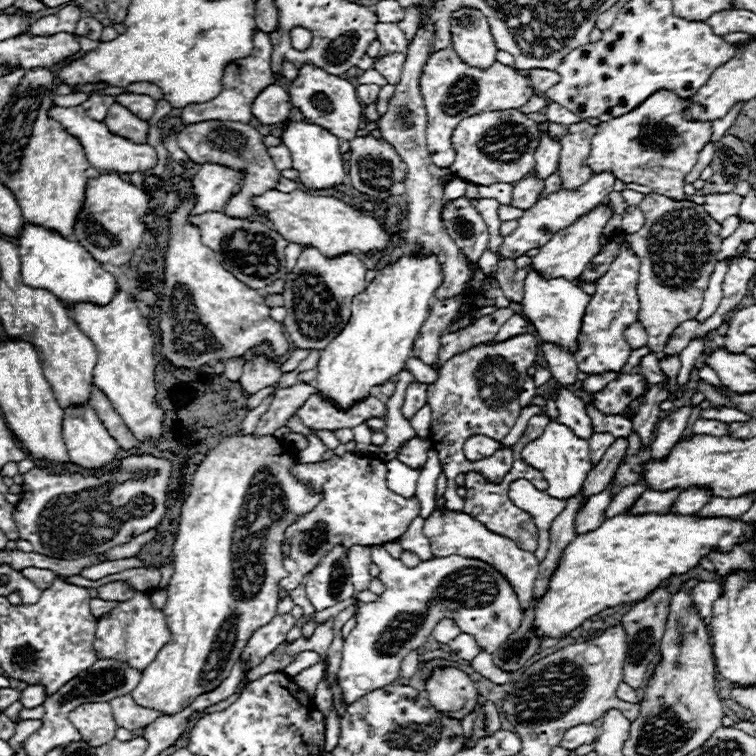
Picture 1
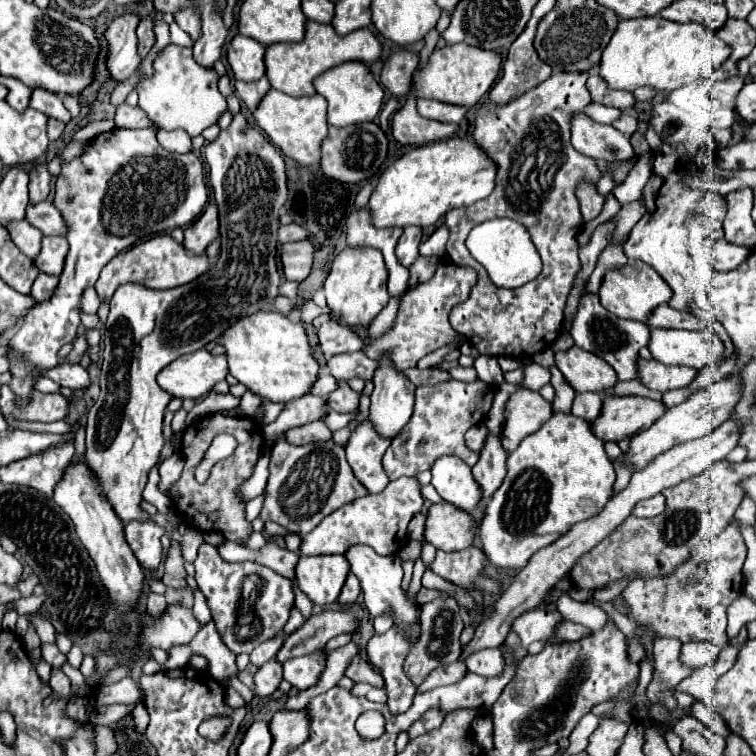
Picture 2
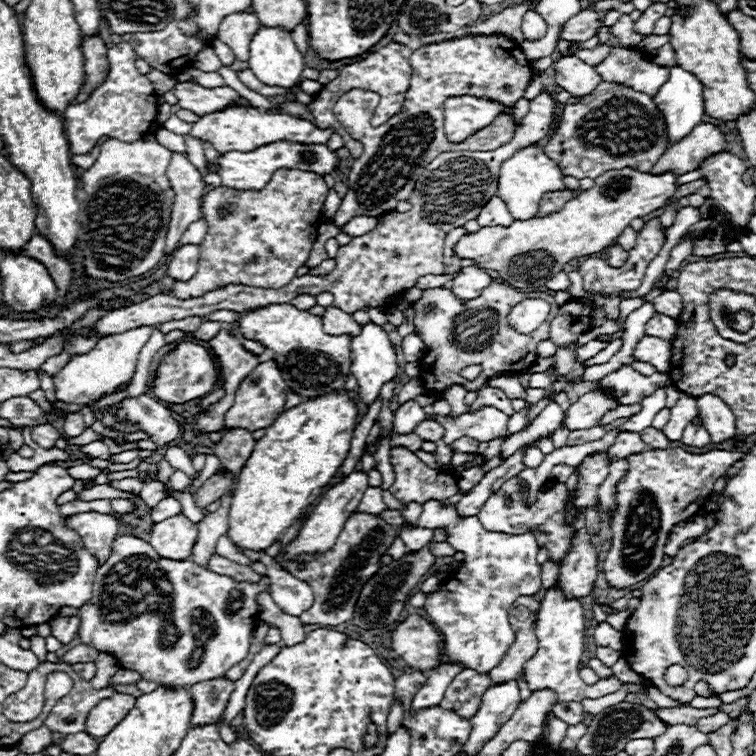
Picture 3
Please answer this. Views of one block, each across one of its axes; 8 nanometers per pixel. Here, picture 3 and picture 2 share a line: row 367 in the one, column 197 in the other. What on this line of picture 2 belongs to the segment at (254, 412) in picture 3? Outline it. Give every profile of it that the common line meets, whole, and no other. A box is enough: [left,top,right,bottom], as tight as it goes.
[94,234,208,302]

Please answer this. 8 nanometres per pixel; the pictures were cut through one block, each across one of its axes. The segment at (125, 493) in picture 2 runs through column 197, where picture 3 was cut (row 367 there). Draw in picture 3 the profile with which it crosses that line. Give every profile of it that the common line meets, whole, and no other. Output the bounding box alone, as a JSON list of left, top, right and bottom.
[234,304,350,398]

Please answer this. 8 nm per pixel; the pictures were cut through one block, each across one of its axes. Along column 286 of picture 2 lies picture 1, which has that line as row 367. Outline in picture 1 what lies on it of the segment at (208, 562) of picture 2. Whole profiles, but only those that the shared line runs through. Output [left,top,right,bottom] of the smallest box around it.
[574,248,640,374]

